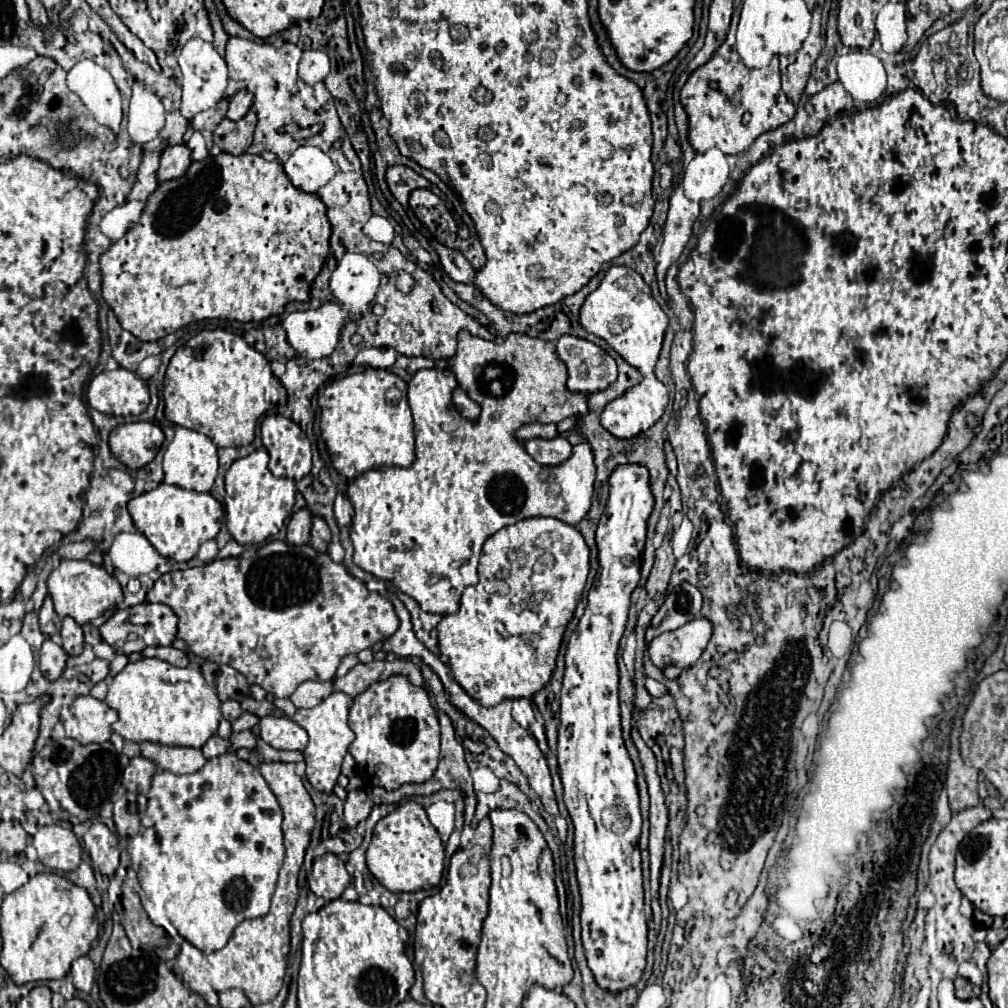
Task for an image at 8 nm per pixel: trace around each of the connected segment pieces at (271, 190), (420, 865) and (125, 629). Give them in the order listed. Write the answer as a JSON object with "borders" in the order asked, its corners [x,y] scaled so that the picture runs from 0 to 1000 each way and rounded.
{"borders":[[[[219,151],[215,155],[205,155],[199,161],[191,161],[184,175],[176,179],[160,181],[156,188],[146,196],[138,222],[130,226],[120,238],[110,242],[110,246],[100,254],[98,262],[100,262],[100,274],[102,274],[102,296],[114,310],[120,323],[144,339],[158,337],[195,317],[223,315],[223,317],[235,317],[235,319],[249,319],[249,317],[259,319],[271,312],[279,312],[285,300],[307,298],[309,282],[318,270],[322,254],[326,252],[326,234],[328,234],[328,224],[324,218],[322,202],[318,200],[318,196],[314,196],[314,192],[305,192],[301,188],[295,188],[287,181],[279,161],[275,159],[265,161],[261,155],[251,155],[251,153],[231,155],[231,153]]],[[[410,794],[396,798],[388,808],[384,808],[382,812],[378,812],[374,815],[374,819],[370,823],[370,833],[364,841],[364,859],[366,859],[368,867],[388,885],[414,885],[414,883],[426,883],[426,881],[434,879],[439,869],[439,861],[441,861],[439,855],[441,855],[441,843],[439,843],[438,829],[426,815],[422,802]]],[[[142,597],[124,605],[116,605],[104,619],[98,621],[100,633],[114,641],[116,649],[128,651],[130,647],[140,647],[146,641],[170,641],[176,635],[176,611],[164,599]]]]}

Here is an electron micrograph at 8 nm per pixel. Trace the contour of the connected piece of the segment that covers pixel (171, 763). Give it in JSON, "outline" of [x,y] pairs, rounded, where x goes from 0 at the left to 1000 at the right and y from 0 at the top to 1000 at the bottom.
{"outline":[[[140,736],[140,750],[156,756],[162,764],[172,768],[189,768],[195,766],[205,754],[197,742],[182,742],[182,740],[162,740],[154,736]]]}

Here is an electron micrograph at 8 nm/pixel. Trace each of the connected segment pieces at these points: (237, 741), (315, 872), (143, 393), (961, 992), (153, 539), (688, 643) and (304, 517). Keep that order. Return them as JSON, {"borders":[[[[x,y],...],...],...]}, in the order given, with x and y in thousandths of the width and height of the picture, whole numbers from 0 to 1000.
{"borders":[[[[243,724],[243,726],[235,726],[233,732],[227,732],[227,746],[235,746],[235,742],[245,742],[245,744],[251,744],[255,740],[255,734],[251,730],[251,726]]],[[[322,847],[314,851],[305,873],[309,883],[322,893],[334,893],[348,877],[348,869],[342,861],[342,855],[332,847]]],[[[116,365],[112,369],[102,367],[88,379],[86,399],[90,405],[108,413],[138,413],[148,403],[148,385],[144,377],[140,377],[134,369],[128,369],[124,365]]],[[[947,970],[947,988],[953,992],[961,992],[965,989],[971,989],[973,980],[965,977],[957,970]]],[[[158,480],[156,484],[132,494],[128,498],[128,510],[134,518],[134,524],[146,532],[154,546],[160,552],[172,554],[176,558],[193,554],[197,542],[213,534],[221,520],[221,504],[209,490],[199,490],[168,480]]],[[[691,613],[672,625],[654,629],[644,639],[644,653],[656,665],[666,659],[672,663],[684,663],[695,653],[703,633],[705,617],[701,613]]],[[[299,504],[293,508],[285,520],[285,538],[291,542],[307,540],[307,528],[309,528],[309,508],[305,504]]]]}

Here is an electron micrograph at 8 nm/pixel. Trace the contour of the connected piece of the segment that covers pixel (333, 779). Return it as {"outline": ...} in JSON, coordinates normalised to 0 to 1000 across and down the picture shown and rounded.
{"outline":[[[330,687],[316,700],[305,702],[305,704],[299,702],[291,710],[291,714],[299,722],[303,722],[305,728],[307,728],[307,738],[301,744],[303,756],[305,756],[305,774],[316,786],[324,786],[326,788],[330,784],[330,780],[334,778],[334,772],[338,768],[340,750],[344,748],[346,738],[352,734],[352,728],[350,728],[350,724],[344,718],[346,702],[348,700],[350,700],[350,692],[346,688],[342,688],[342,687]]]}

